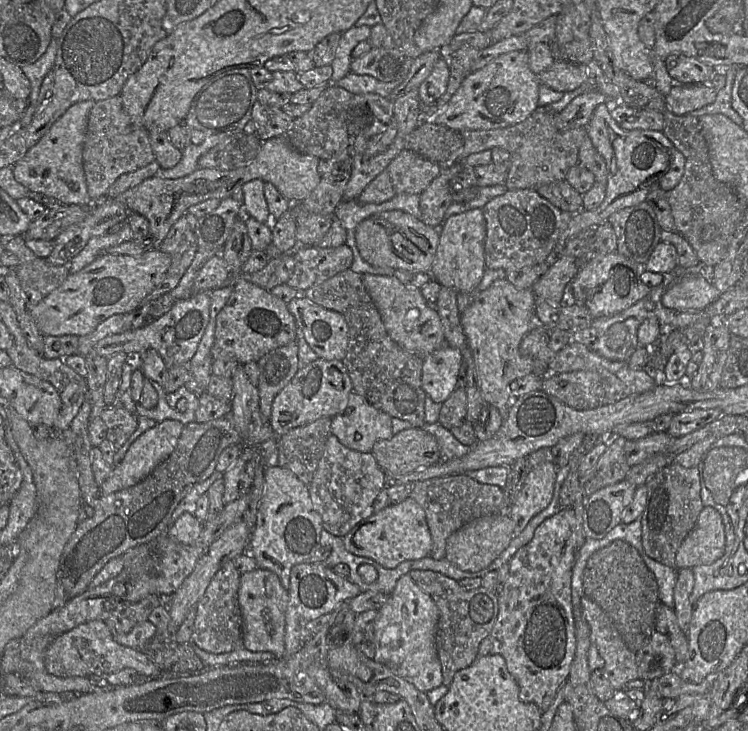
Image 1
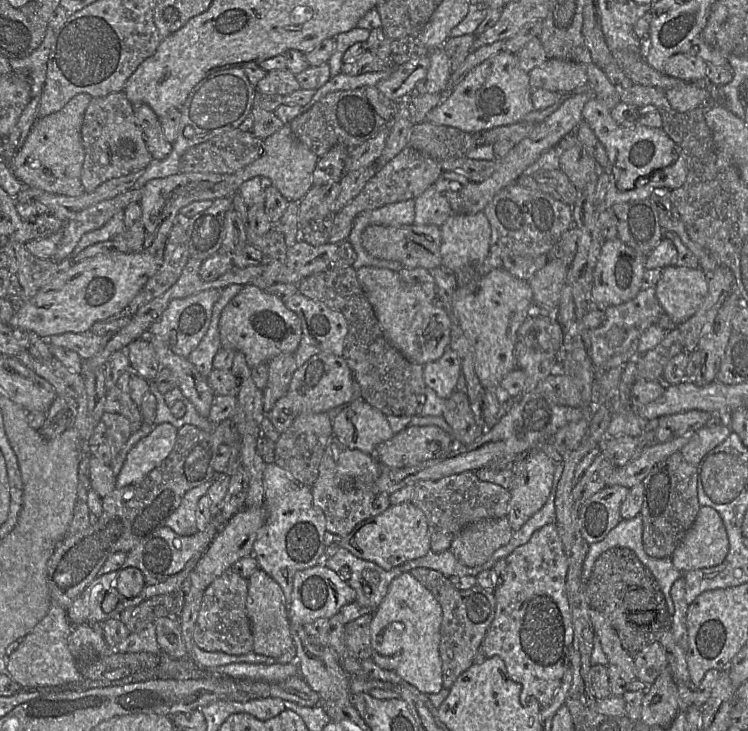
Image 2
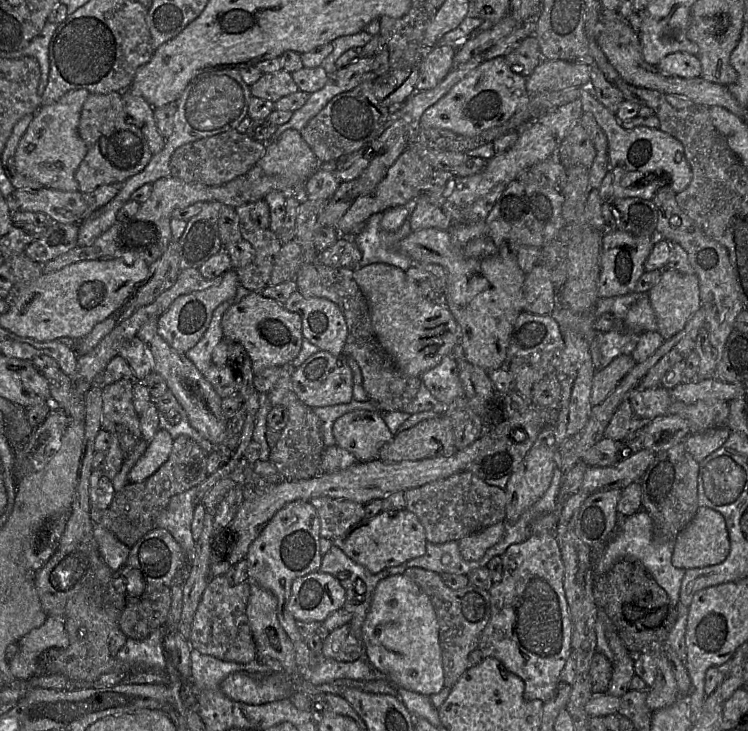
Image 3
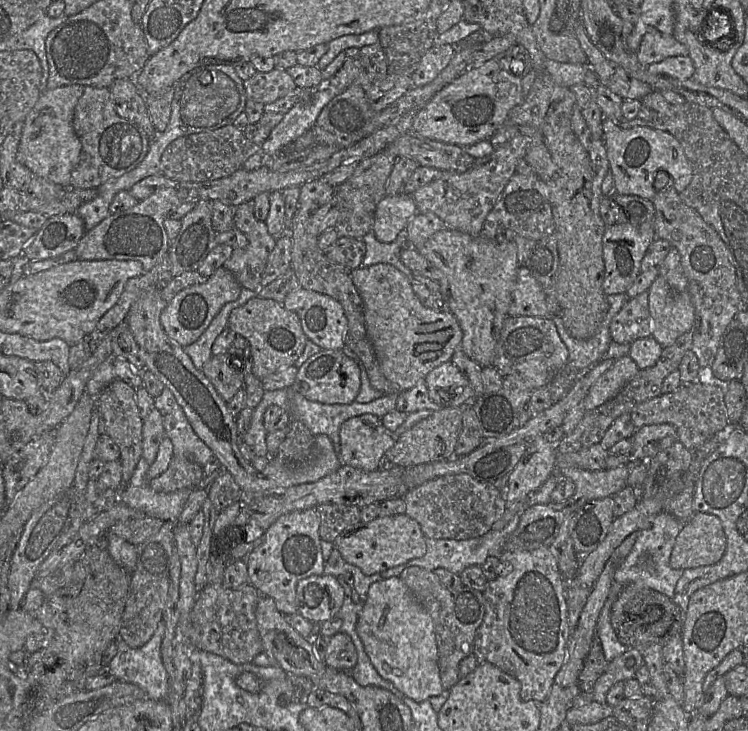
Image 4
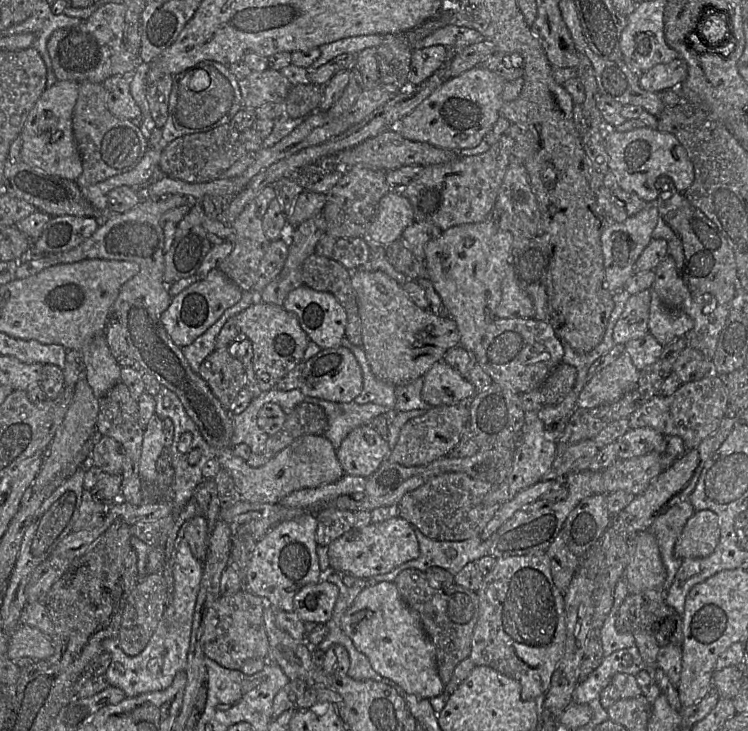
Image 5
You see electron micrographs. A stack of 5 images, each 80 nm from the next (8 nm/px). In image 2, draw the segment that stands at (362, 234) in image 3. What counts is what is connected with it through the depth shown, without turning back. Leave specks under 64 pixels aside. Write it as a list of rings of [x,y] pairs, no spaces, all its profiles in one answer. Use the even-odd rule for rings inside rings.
[[[410,199],[398,203],[389,204],[378,209],[368,210],[360,213],[353,222],[348,237],[357,258],[353,269],[358,270],[364,266],[386,268],[399,272],[403,266],[395,261],[375,258],[367,253],[362,246],[361,236],[365,228],[370,225],[402,226],[414,224],[415,200]]]

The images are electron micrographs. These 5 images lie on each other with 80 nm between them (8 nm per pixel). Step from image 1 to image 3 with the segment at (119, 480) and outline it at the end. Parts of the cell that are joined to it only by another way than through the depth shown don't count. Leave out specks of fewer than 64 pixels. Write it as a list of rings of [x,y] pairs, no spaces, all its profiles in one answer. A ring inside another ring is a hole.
[[[159,429],[148,443],[144,454],[139,458],[128,474],[130,483],[140,482],[154,474],[168,459],[173,448],[170,433]]]

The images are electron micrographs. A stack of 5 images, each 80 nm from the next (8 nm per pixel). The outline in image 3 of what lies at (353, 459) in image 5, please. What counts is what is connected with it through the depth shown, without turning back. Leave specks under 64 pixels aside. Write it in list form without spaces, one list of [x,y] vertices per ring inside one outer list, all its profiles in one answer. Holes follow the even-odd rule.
[[[354,410],[339,417],[333,424],[336,445],[352,453],[358,462],[376,459],[381,447],[394,435],[379,411]]]

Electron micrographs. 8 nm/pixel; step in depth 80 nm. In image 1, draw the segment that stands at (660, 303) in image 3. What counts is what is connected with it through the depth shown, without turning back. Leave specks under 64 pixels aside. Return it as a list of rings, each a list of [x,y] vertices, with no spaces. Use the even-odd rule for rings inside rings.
[[[701,274],[682,275],[669,285],[663,296],[665,307],[677,312],[702,310],[716,302],[721,293]]]

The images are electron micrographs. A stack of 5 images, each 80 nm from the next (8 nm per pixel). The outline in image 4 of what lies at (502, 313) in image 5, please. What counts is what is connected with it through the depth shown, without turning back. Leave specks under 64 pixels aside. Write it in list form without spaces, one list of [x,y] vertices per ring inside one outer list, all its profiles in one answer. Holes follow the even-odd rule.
[[[519,266],[517,272],[517,281],[512,292],[508,315],[548,317],[546,295],[540,284],[524,266]]]

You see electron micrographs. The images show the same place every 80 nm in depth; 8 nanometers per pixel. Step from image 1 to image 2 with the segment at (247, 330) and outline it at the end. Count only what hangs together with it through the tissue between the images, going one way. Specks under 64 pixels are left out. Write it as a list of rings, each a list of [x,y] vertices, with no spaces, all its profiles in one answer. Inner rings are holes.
[[[246,284],[225,306],[219,319],[221,347],[242,352],[250,368],[268,363],[272,358],[284,354],[294,354],[302,338],[301,322],[293,311],[275,295]]]

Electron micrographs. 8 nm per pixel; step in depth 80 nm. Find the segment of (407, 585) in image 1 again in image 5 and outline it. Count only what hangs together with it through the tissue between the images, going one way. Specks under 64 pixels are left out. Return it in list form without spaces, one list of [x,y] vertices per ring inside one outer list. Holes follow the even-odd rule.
[[[381,582],[363,589],[342,616],[341,629],[367,657],[374,671],[396,683],[407,695],[430,700],[444,692],[435,646],[418,616],[402,600],[394,582]]]

